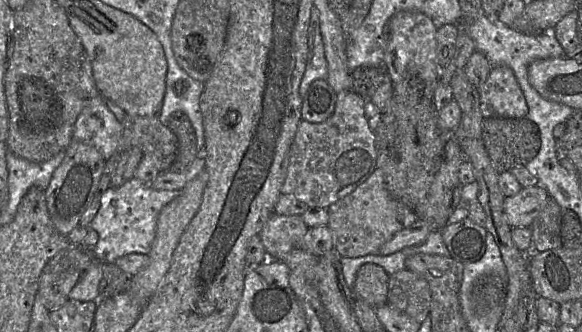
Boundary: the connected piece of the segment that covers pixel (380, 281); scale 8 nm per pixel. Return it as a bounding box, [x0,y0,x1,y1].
[352,264,389,309]

